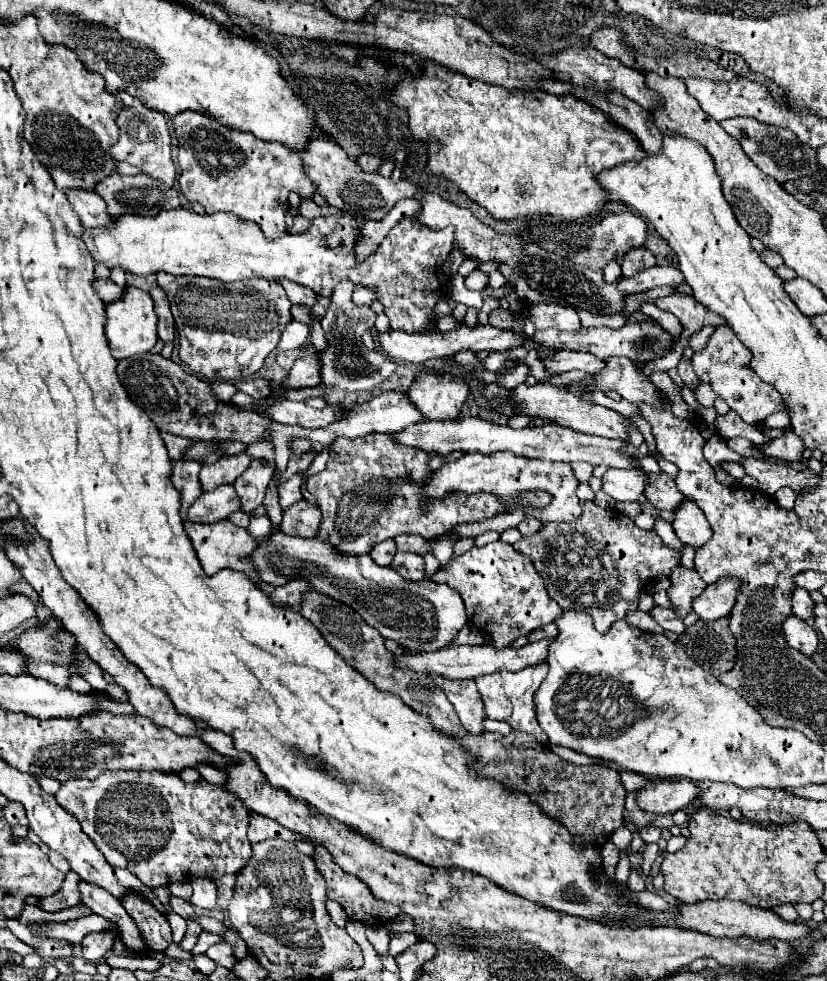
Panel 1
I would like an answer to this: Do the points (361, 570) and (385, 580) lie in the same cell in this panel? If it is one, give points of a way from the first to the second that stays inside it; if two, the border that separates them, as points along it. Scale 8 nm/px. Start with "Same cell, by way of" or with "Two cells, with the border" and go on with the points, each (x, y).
Same cell, by way of (376, 572)

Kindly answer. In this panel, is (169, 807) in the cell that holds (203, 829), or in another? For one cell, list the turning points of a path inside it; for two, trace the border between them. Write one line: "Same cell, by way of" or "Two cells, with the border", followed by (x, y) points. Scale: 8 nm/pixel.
Same cell, by way of (202, 828)

